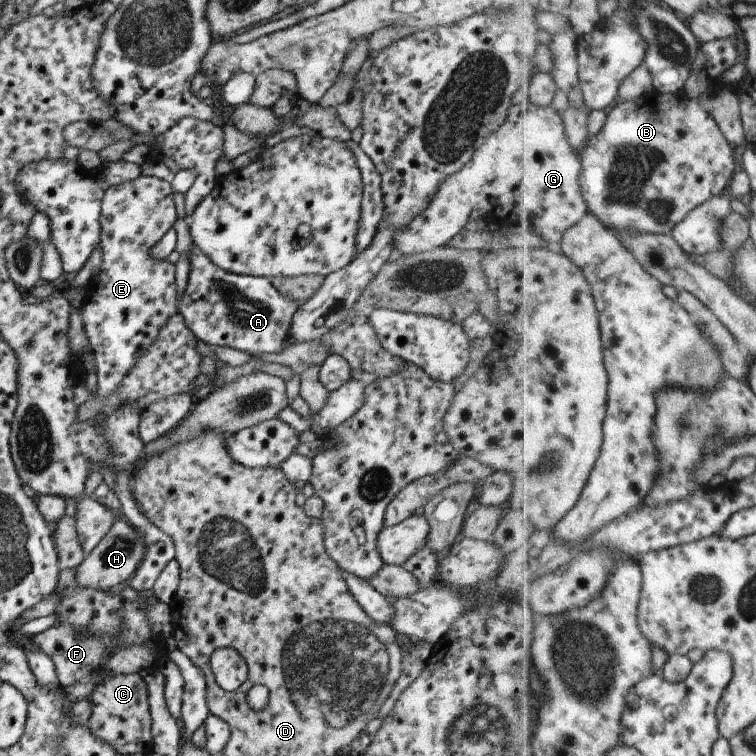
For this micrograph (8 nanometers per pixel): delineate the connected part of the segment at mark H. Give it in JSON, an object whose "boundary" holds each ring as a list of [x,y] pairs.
{"boundary":[[[125,518],[114,521],[110,532],[100,540],[90,554],[77,566],[76,584],[80,588],[96,588],[96,590],[107,590],[128,580],[140,566],[146,552],[146,542],[141,535],[132,528]]]}

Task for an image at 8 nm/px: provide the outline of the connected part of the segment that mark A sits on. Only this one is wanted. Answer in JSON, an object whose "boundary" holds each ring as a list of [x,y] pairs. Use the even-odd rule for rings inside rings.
{"boundary":[[[192,244],[190,253],[190,271],[188,283],[182,299],[178,301],[177,307],[184,317],[186,326],[196,335],[198,341],[206,342],[216,348],[226,346],[252,356],[263,352],[282,352],[291,344],[288,342],[290,324],[299,306],[296,301],[284,298],[279,290],[266,277],[255,277],[222,270],[216,266],[202,250]]]}

